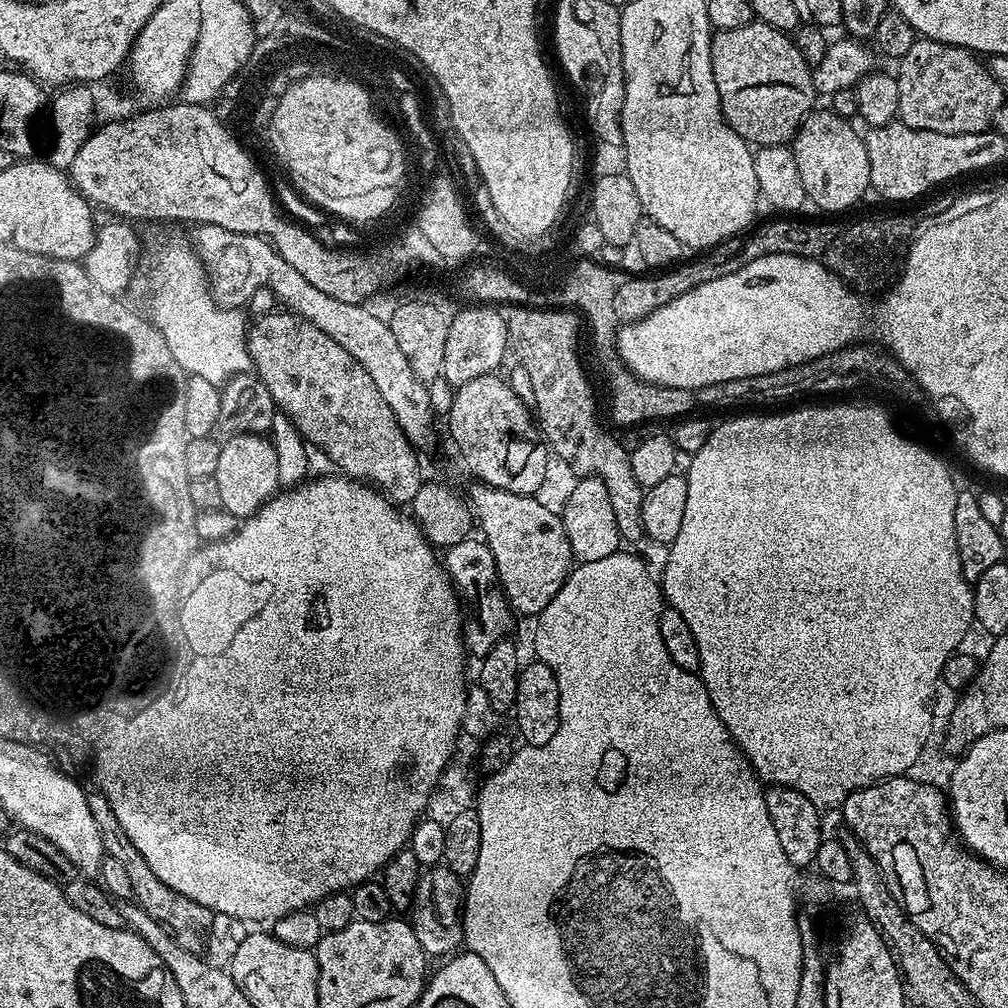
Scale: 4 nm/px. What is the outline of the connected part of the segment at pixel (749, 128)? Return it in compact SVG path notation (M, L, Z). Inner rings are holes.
M757 19L738 30L722 30L712 37L712 69L720 95L720 109L726 122L741 138L748 141L749 145L787 145L813 111L812 103L818 100L813 69L799 43L792 39L789 33L779 32L774 26L763 24Z

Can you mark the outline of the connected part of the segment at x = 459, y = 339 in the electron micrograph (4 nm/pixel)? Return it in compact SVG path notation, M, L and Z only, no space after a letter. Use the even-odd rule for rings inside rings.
M470 306L464 308L448 322L446 355L442 358L442 376L454 389L461 388L474 378L490 376L501 371L504 351L509 351L508 321L496 306Z

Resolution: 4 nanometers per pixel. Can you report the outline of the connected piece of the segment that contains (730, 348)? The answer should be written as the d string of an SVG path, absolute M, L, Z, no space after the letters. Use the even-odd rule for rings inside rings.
M766 254L762 258L754 258L746 266L742 266L736 272L725 276L716 276L710 282L697 284L686 294L666 302L660 308L655 308L652 313L642 320L633 320L625 323L617 334L617 350L624 360L625 366L637 378L646 383L656 384L657 387L680 387L699 390L711 384L721 384L731 380L741 380L751 376L765 376L775 372L783 373L789 368L795 368L801 364L810 364L821 360L823 356L831 356L842 348L851 348L868 332L868 308L860 296L855 296L853 289L845 284L839 276L835 276L827 266L819 259L811 256L795 256L794 254Z

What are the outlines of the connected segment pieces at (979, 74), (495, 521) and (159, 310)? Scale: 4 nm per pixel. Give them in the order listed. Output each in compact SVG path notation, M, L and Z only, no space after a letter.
M918 38L898 62L894 75L898 82L899 123L938 134L978 134L993 127L998 110L1006 103L1006 89L989 74L985 61L969 48Z
M481 483L475 487L470 495L470 511L484 531L482 539L494 558L504 597L513 613L535 618L562 590L574 567L561 513L551 512L535 495L519 496Z
M187 239L184 240L164 240L153 248L145 247L139 257L138 271L130 285L130 292L140 299L139 307L143 315L152 321L162 338L166 338L166 346L170 346L170 354L174 354L174 362L178 362L181 370L188 376L197 375L223 386L231 376L253 371L248 353L246 324L244 328L245 313L240 308L221 308L217 304L212 296L204 263L197 256L195 247Z

